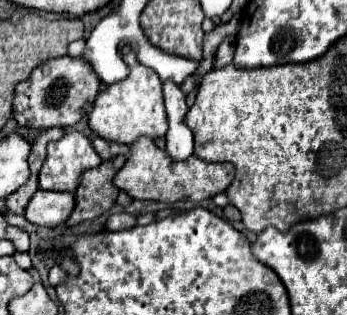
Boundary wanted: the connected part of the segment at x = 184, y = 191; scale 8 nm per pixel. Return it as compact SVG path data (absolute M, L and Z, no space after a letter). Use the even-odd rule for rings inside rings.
M139 137L129 147L131 147L131 153L125 165L121 167L121 171L115 175L113 183L117 189L127 191L135 199L153 199L163 203L175 203L185 199L185 201L199 203L203 199L209 199L225 191L233 181L231 163L209 163L199 159L197 155L191 155L187 161L171 161L165 155L165 151L161 151L149 137Z

